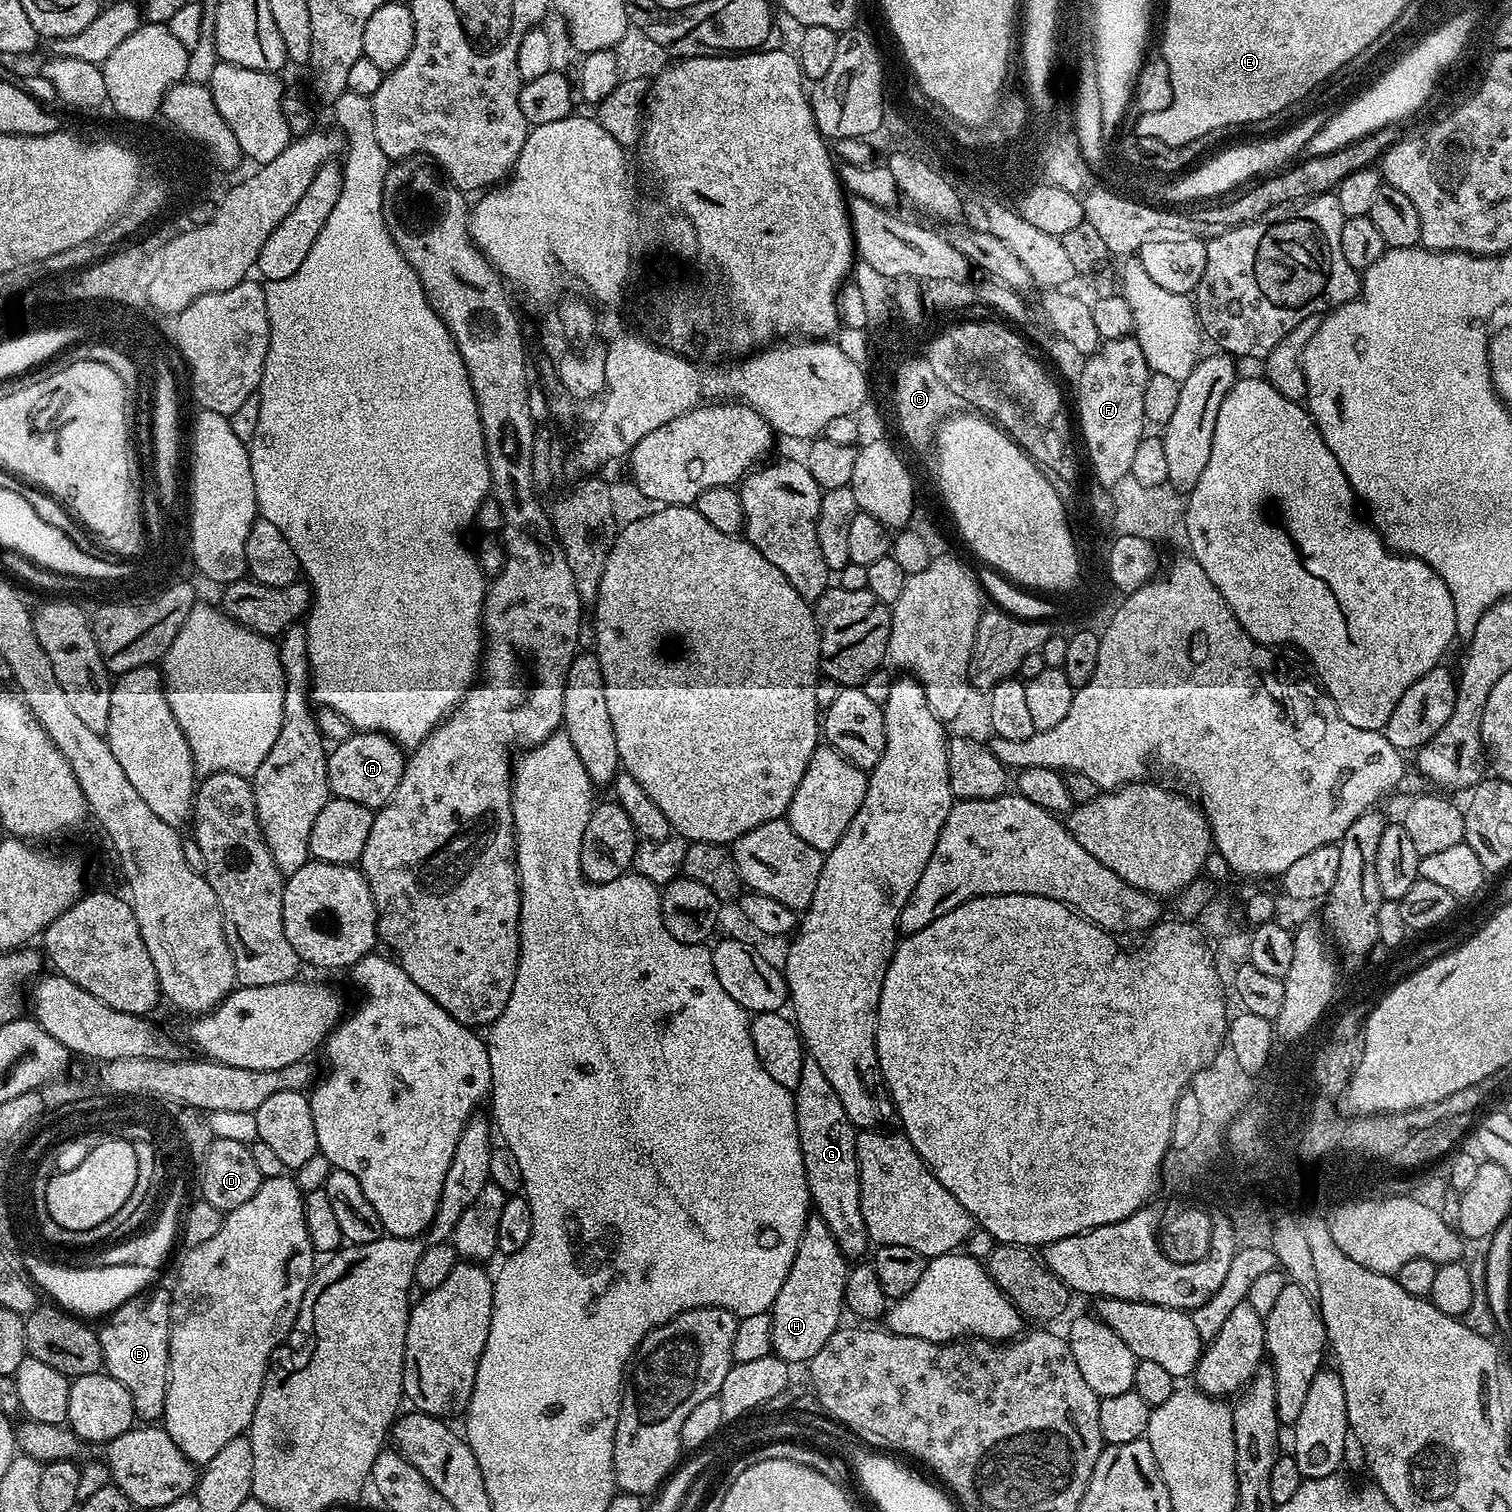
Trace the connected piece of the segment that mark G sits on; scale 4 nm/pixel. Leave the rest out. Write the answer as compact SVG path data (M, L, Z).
M805 1055L802 1062L802 1078L798 1078L794 1099L798 1142L808 1179L811 1207L818 1219L826 1222L834 1242L838 1242L841 1254L846 1258L863 1257L860 1255L870 1248L870 1241L866 1218L862 1218L860 1167L856 1157L858 1130L852 1125L850 1118L846 1118L842 1098L838 1098L834 1086L830 1086L822 1066L818 1066L818 1062L814 1062L810 1055Z

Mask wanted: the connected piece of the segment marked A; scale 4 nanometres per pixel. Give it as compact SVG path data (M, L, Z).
M384 732L351 733L336 749L327 753L328 758L328 790L332 796L346 798L350 802L358 802L358 806L366 806L378 810L398 790L398 782L402 782L406 763L405 749Z

